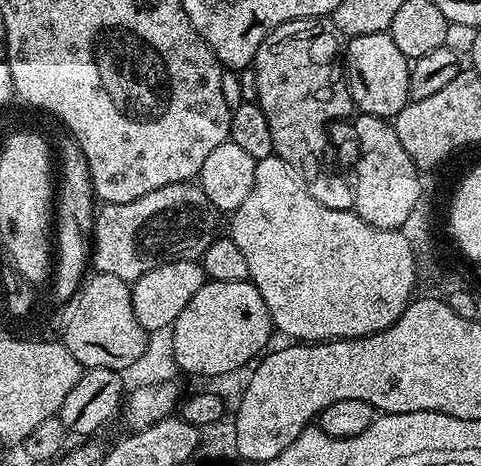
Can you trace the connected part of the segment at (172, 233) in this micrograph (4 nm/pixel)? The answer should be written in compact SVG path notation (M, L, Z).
M194 181L172 183L168 187L148 191L148 195L140 195L140 199L132 199L132 203L103 204L101 208L97 210L93 218L93 268L100 273L116 275L128 283L140 279L144 271L152 271L152 267L169 261L198 261L204 255L207 247L220 236L218 208L212 203L212 199L208 199L208 195L204 195L201 185Z

